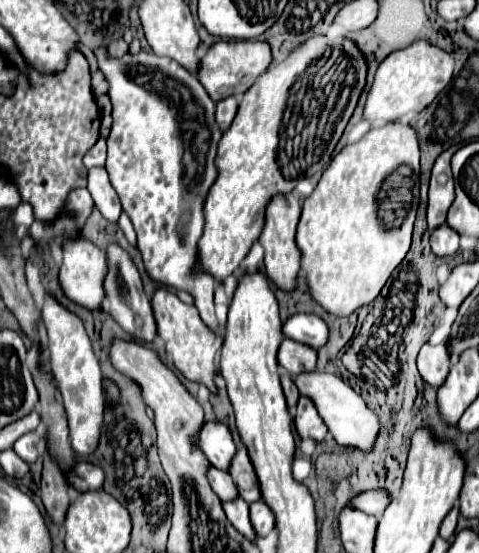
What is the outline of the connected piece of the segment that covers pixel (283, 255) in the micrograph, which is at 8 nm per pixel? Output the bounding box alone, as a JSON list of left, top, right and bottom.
[259,193,301,291]

